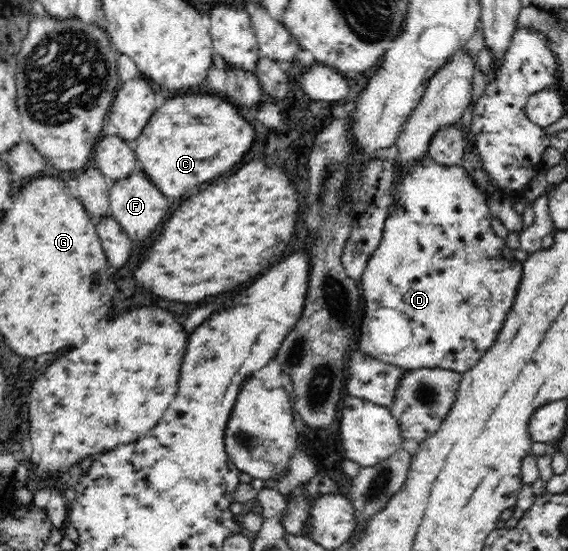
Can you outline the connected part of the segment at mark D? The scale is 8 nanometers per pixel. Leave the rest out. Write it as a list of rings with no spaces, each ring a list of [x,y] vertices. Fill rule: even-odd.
[[[431,156],[417,158],[404,172],[400,173],[394,186],[394,198],[390,212],[385,220],[385,228],[377,248],[367,260],[364,274],[358,279],[363,295],[363,307],[361,307],[360,327],[355,339],[354,348],[365,355],[370,355],[383,363],[394,365],[403,370],[414,370],[419,368],[441,368],[450,369],[460,374],[468,372],[475,367],[489,347],[495,343],[507,316],[513,309],[517,297],[517,289],[523,277],[523,264],[512,254],[503,238],[499,238],[489,223],[491,221],[491,210],[487,203],[488,193],[475,187],[473,179],[468,171],[460,165],[443,165]]]

